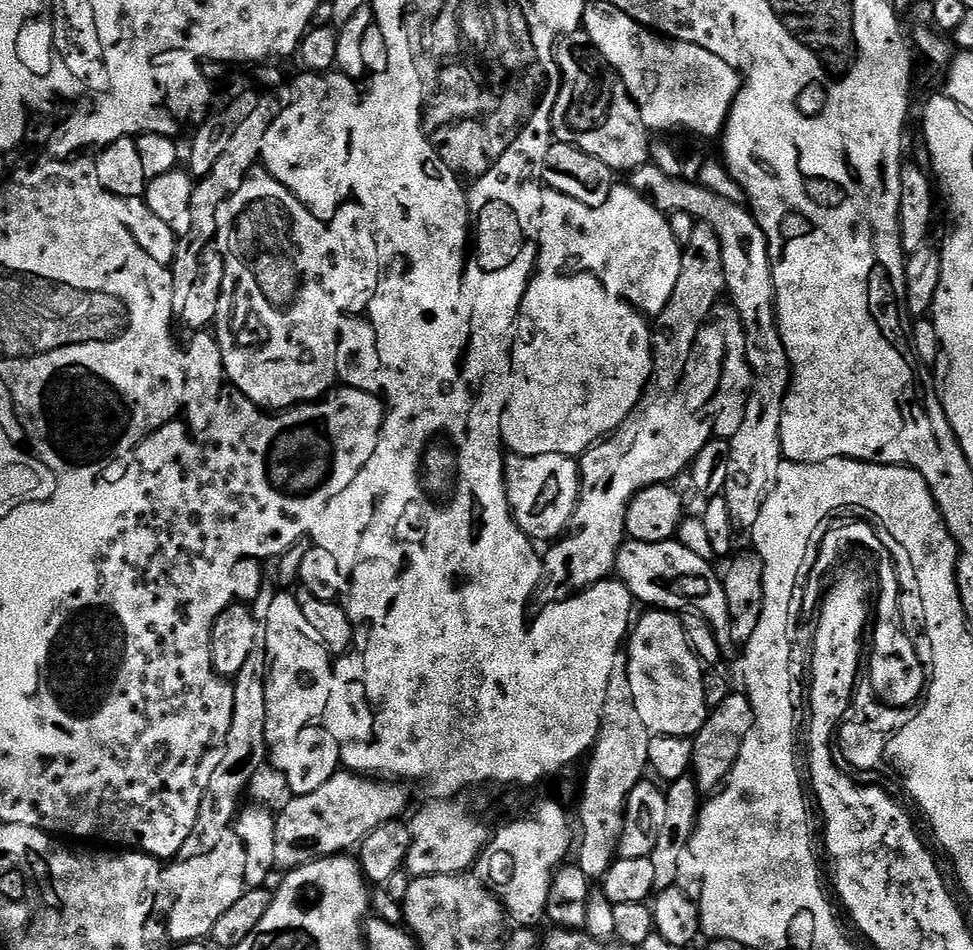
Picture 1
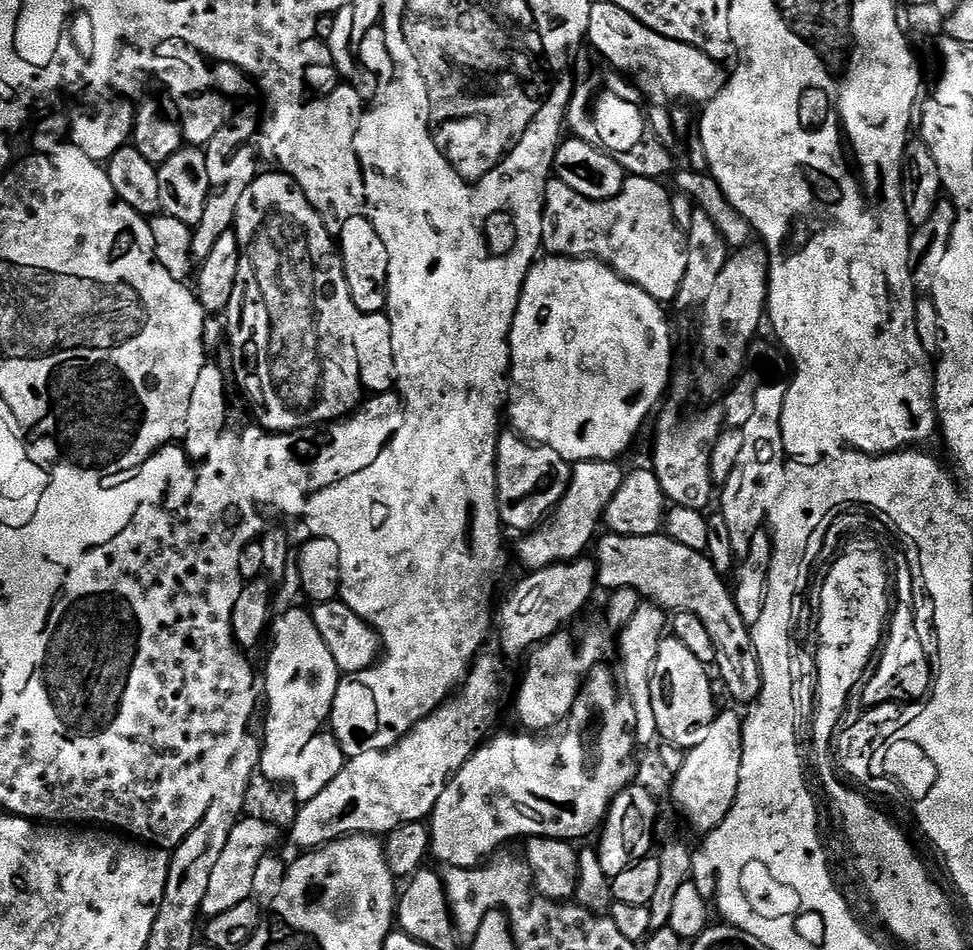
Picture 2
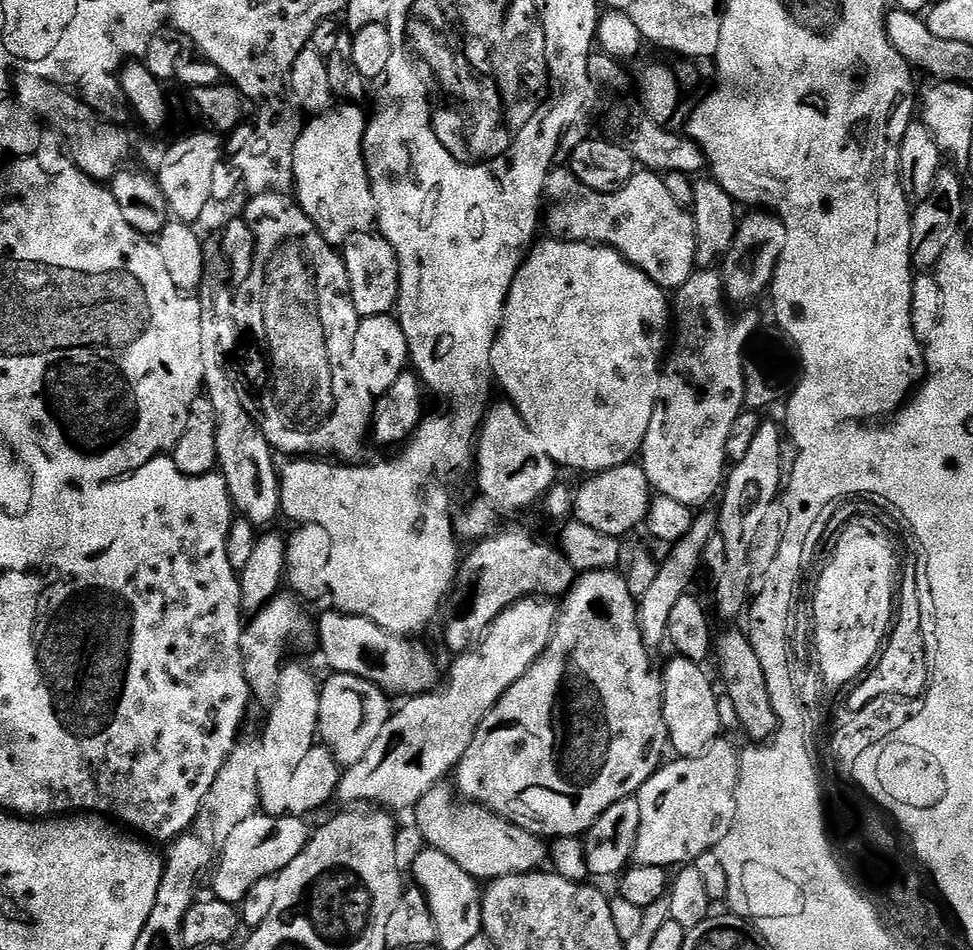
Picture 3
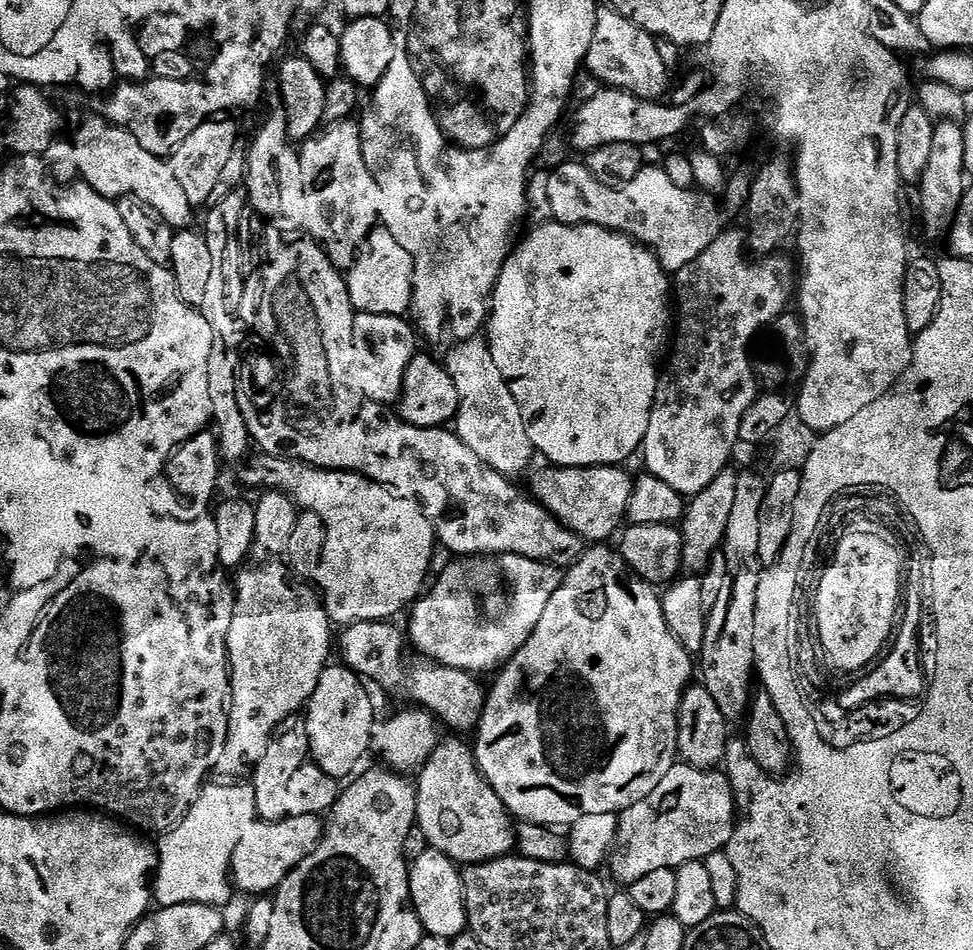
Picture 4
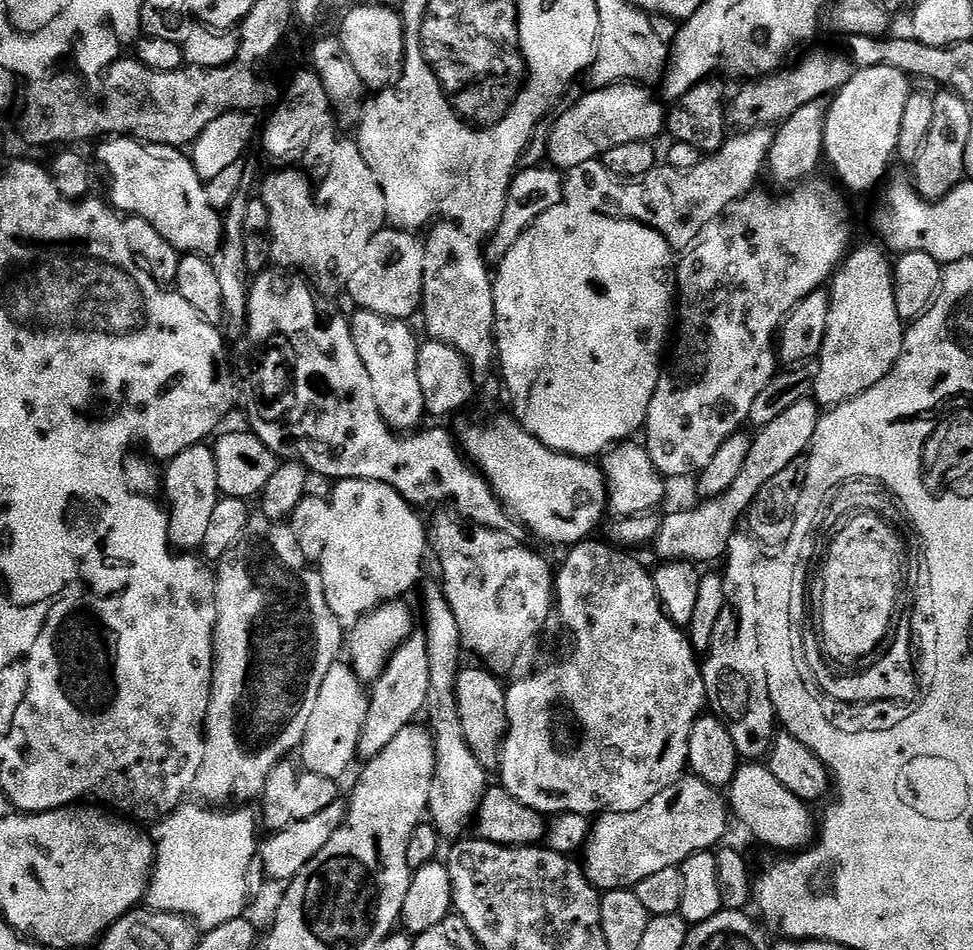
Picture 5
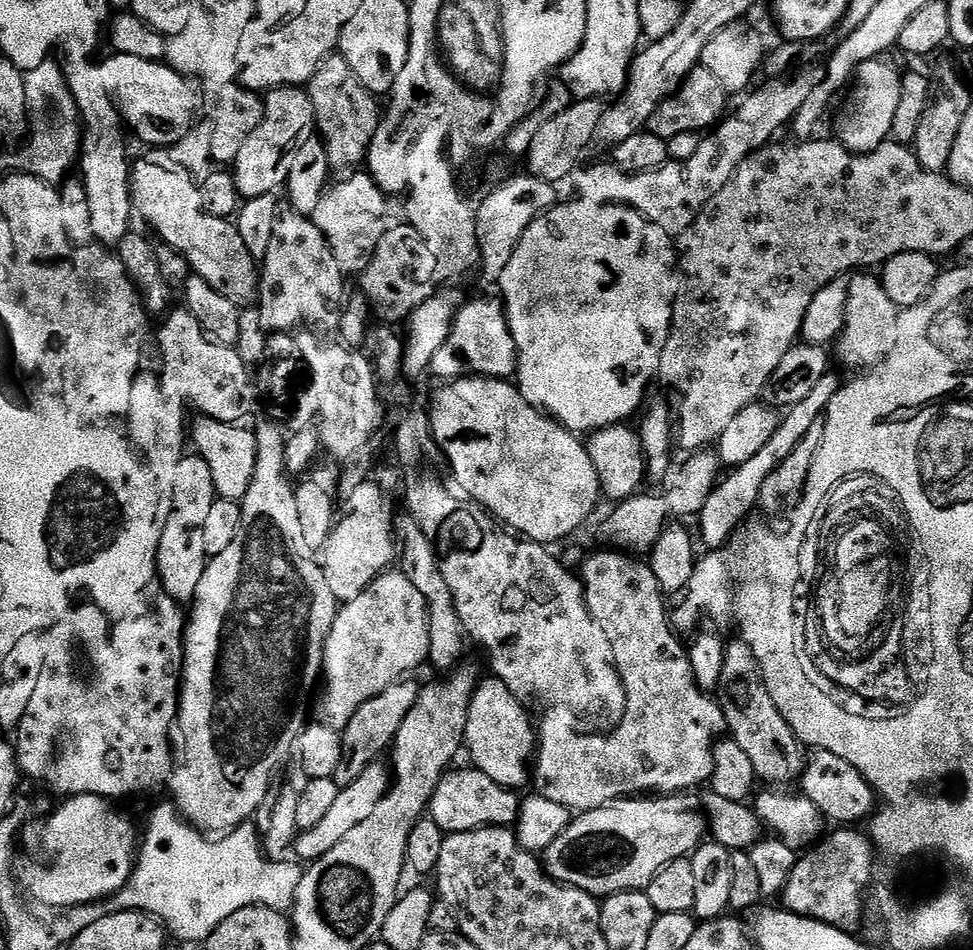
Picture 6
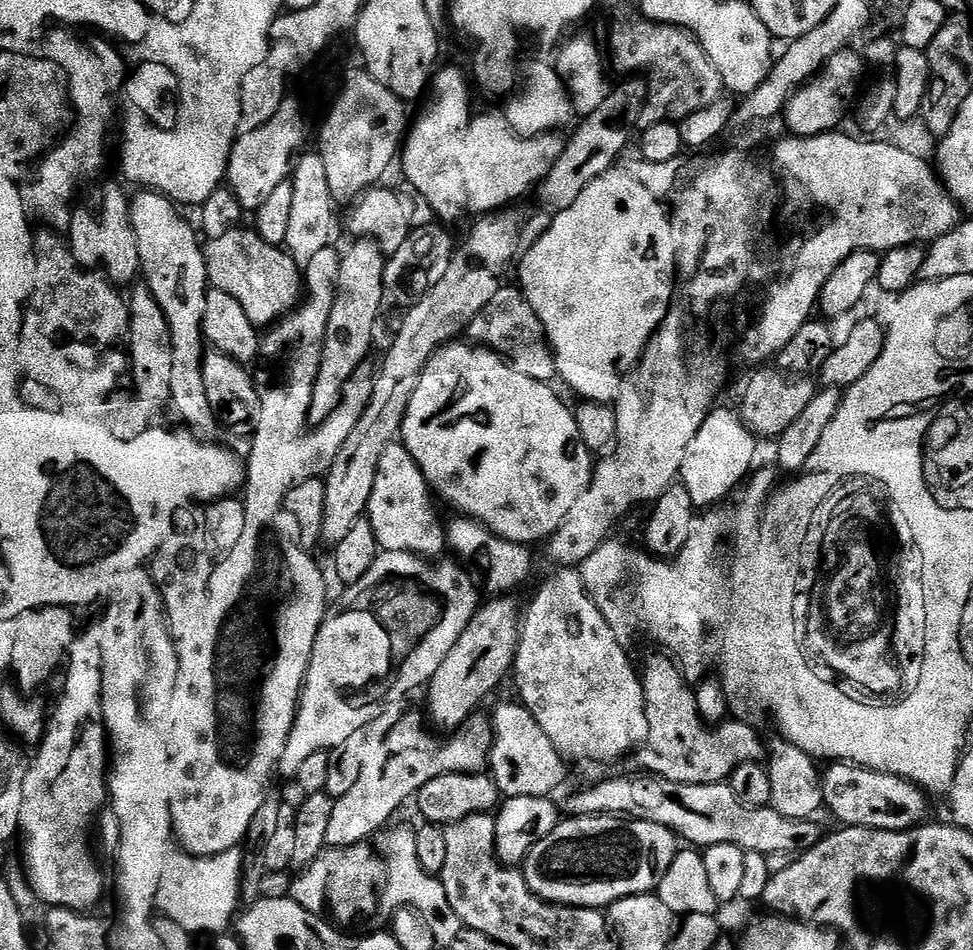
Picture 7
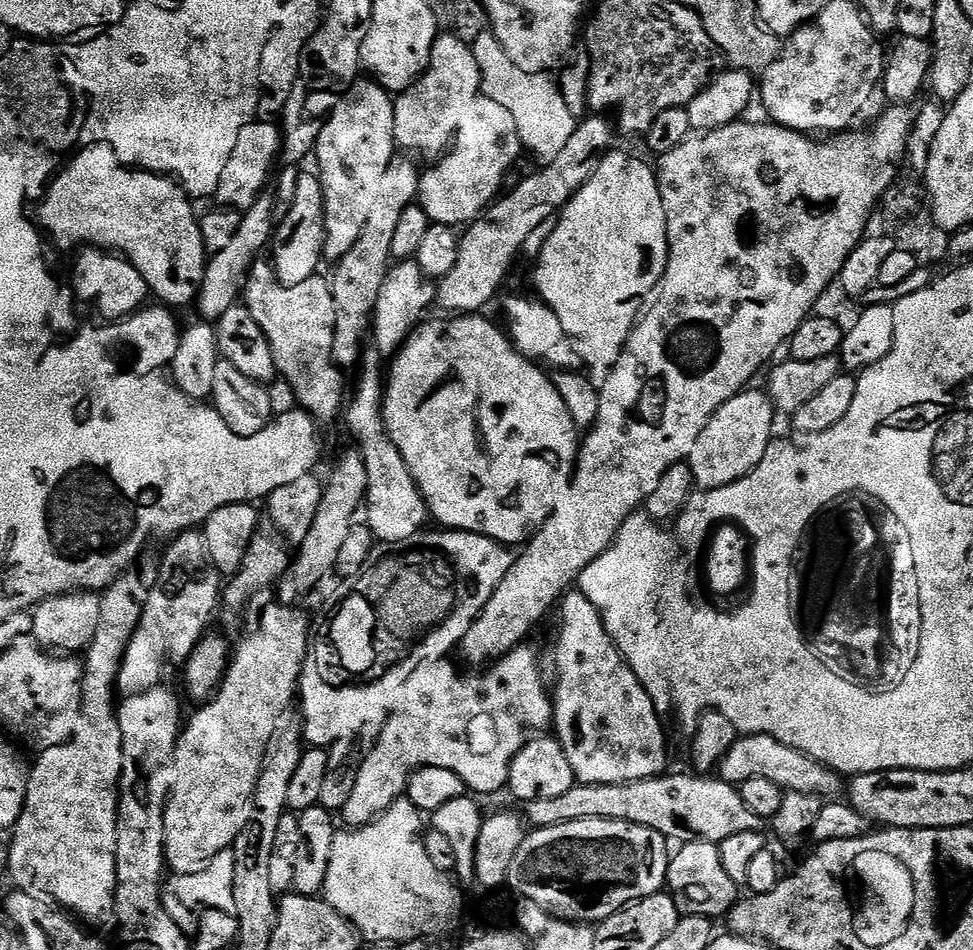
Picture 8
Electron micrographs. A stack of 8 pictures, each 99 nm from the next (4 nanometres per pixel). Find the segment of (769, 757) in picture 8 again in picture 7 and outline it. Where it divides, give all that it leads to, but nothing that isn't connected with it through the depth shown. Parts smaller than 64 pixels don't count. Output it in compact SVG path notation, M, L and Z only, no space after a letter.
M659 654L652 656L642 664L642 679L644 682L644 701L646 702L646 718L648 719L648 738L646 743L635 753L635 767L654 776L661 776L670 782L683 784L722 784L731 777L733 770L742 764L760 762L766 756L766 744L748 724L729 718L723 724L710 726L707 720L700 717L696 705L696 693L690 687L689 681L680 671L671 655Z

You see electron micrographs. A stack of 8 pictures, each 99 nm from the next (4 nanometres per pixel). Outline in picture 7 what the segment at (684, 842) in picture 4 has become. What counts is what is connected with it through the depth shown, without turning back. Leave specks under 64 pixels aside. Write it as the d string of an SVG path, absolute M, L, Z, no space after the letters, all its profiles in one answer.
M574 816L561 819L542 842L532 847L522 871L530 890L552 904L604 910L627 896L651 893L670 870L677 851L676 833L649 820Z

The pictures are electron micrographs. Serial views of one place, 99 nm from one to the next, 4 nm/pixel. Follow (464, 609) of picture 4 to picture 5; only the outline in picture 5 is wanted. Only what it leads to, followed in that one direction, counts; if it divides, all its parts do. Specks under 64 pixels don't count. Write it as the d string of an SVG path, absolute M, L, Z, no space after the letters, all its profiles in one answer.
M413 631L398 651L392 653L391 659L384 667L384 672L371 685L372 697L369 695L364 710L364 725L360 731L360 741L356 747L359 759L367 762L373 760L390 741L406 730L417 719L416 715L425 711L430 694L430 658L428 643L423 631Z

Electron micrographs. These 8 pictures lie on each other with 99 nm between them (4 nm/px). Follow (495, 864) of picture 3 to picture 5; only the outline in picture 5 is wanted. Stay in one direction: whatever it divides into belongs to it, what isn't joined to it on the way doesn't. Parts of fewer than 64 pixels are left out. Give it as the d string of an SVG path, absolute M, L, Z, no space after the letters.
M439 583L423 585L424 588L424 625L422 631L428 643L430 658L430 694L426 705L427 723L430 725L432 741L436 744L436 769L434 782L430 786L428 816L430 822L440 832L441 837L455 842L473 827L476 811L484 793L490 787L489 773L478 762L474 750L466 742L462 731L462 718L458 714L456 701L456 677L462 671L460 652L462 641L458 630L458 618L444 596L444 589Z

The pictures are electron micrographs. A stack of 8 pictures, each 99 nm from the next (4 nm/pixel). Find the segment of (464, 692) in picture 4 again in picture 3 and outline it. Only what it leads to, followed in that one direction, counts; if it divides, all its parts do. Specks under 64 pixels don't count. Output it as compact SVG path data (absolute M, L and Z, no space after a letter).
M329 610L318 620L318 636L320 632L320 648L324 651L324 660L332 667L333 673L341 672L349 678L357 680L368 680L372 684L377 684L383 692L388 693L389 697L411 698L420 696L424 692L431 692L441 683L442 668L436 665L434 657L428 653L428 648L424 644L415 644L415 639L409 638L404 634L389 632L388 629L378 626L365 616L354 616L351 612L339 610Z

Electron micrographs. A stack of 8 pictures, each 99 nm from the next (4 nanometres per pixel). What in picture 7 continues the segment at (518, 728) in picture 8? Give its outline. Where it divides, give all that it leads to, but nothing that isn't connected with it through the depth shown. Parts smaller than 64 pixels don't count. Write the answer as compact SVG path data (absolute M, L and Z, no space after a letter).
M408 712L397 724L393 723L378 750L366 758L362 766L362 778L358 778L358 783L335 801L333 817L327 827L327 847L352 848L372 835L375 837L389 823L387 820L407 800L409 803L422 790L422 786L426 786L426 782L442 774L483 773L490 764L494 733L491 719L487 715L480 715L473 714L465 724L455 729L441 748L436 748L436 740L428 733L429 725L423 715L420 717L416 712Z

